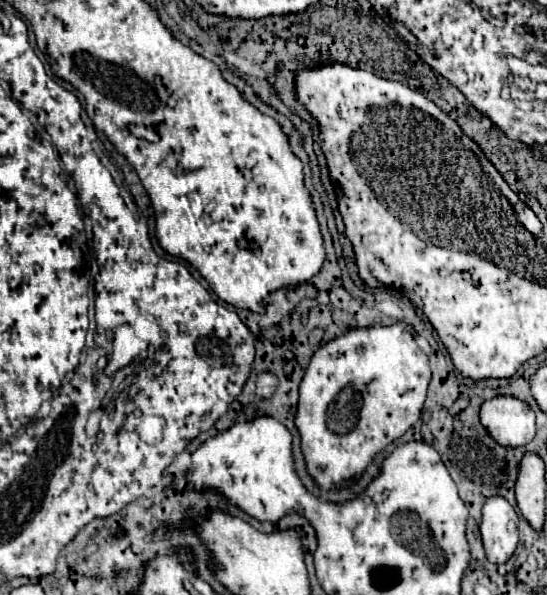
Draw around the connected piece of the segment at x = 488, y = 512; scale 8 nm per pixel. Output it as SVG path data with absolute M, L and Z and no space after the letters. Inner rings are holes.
M503 497L487 499L483 507L481 537L487 559L491 563L505 563L517 547L517 523L515 509Z

